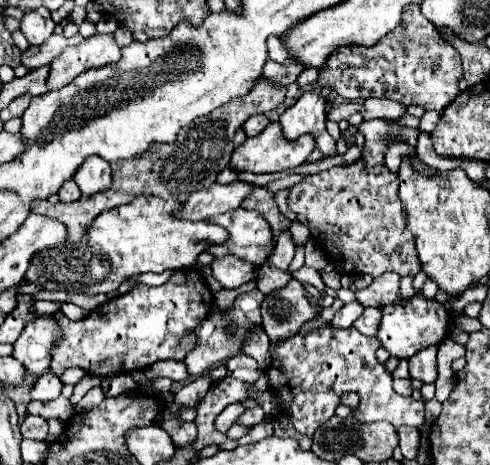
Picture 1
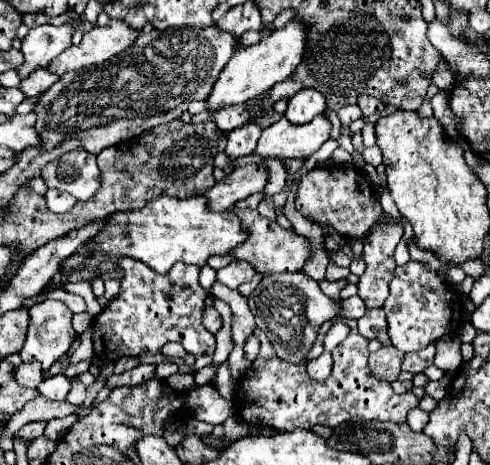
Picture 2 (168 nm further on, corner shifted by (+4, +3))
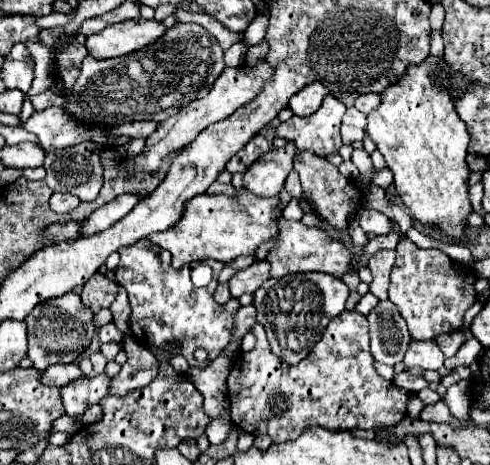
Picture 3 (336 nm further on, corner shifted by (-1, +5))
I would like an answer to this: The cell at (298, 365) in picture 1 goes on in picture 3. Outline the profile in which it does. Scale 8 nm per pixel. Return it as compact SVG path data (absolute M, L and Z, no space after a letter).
M343 311L327 325L323 339L315 345L307 359L299 365L287 365L277 355L271 353L265 329L257 323L251 333L257 337L257 345L251 353L241 353L235 359L235 365L227 377L227 395L229 395L229 411L231 419L237 427L249 433L267 433L275 443L295 439L309 425L321 425L331 431L347 431L347 429L373 429L383 425L395 425L407 415L407 399L409 391L397 389L393 381L383 379L375 367L373 357L369 353L369 329L365 315L357 311Z

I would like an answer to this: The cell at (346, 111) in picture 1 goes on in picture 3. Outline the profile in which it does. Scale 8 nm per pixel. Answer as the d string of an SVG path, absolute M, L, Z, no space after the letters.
M354 107L347 108L343 123L350 123L357 128L365 129L365 115L359 113Z

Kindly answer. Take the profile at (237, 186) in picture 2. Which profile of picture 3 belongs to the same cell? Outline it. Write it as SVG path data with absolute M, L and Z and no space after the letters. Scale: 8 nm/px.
M287 143L285 147L263 153L243 173L243 189L261 197L279 195L283 189L285 177L293 169L293 155L295 155L293 143Z

